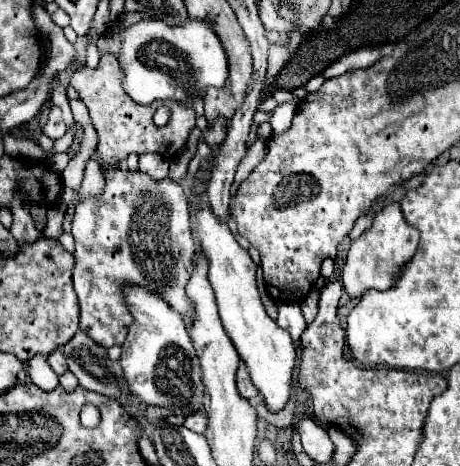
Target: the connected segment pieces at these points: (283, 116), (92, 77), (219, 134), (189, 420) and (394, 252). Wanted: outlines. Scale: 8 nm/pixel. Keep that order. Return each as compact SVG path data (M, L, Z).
M285 103L285 105L277 105L275 107L273 117L269 121L275 135L283 135L291 127L291 121L293 121L295 111L297 111L297 107L293 103Z
M103 53L97 67L89 69L83 67L71 77L71 85L77 89L79 99L87 105L91 123L97 131L97 149L95 157L99 165L105 169L107 165L119 167L121 161L125 161L131 153L163 153L163 157L177 157L177 153L183 151L187 137L191 129L195 127L195 111L189 105L181 105L175 101L169 101L167 107L171 111L169 123L165 127L157 127L153 123L155 111L161 107L157 103L151 105L139 105L121 87L123 73L117 67L117 57L113 53Z
M215 121L215 125L207 127L207 131L205 131L205 139L207 139L207 143L209 143L211 147L221 145L221 141L225 139L225 135L227 135L227 125L225 125L225 121Z
M199 411L197 415L189 415L185 417L185 423L183 423L187 429L195 431L195 433L205 433L205 427L207 427L207 415L203 411Z
M399 203L385 205L373 217L371 227L357 241L351 243L351 249L347 253L347 259L341 271L343 287L351 297L359 297L367 289L379 289L379 291L389 289L395 281L397 269L415 255L417 243L419 243L419 231L407 223L407 219L403 217L401 205Z

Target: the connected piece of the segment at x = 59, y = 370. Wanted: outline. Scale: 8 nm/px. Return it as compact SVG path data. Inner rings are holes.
M57 349L57 351L53 351L49 357L47 357L47 363L51 365L51 369L57 373L57 375L63 375L65 371L67 371L67 361L65 361L65 357L63 357L63 353Z

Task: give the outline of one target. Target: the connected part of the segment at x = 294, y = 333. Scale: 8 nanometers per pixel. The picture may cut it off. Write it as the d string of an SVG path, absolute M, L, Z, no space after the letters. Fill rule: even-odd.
M281 303L281 305L277 305L277 313L279 313L277 323L291 335L291 339L295 343L299 343L299 337L307 327L299 305L297 303Z

